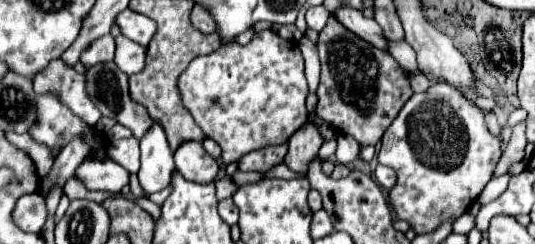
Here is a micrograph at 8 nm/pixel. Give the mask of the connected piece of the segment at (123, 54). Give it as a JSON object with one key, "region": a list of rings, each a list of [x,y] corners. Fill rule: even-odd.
{"region":[[[112,23],[112,37],[116,39],[116,57],[114,63],[118,65],[118,69],[122,69],[126,75],[132,73],[140,73],[144,69],[144,61],[146,61],[146,47],[124,39],[124,35],[118,31],[118,25]]]}

